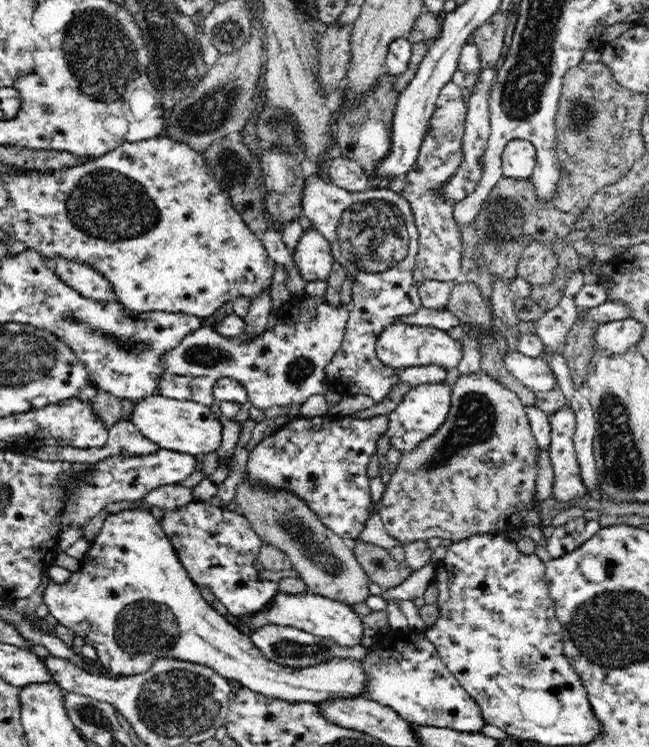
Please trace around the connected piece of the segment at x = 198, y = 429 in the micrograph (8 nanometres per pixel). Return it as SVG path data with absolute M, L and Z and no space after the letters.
M161 394L146 397L134 405L128 420L159 448L191 454L194 457L218 450L222 442L223 426L205 403L166 398Z

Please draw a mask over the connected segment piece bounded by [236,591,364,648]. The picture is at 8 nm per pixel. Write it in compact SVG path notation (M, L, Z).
M278 591L273 598L272 606L258 617L237 617L236 622L253 630L276 623L278 626L292 626L304 630L314 636L332 640L337 645L352 648L360 644L364 625L362 616L356 613L352 606L339 600L332 600L316 593L306 592L301 595L291 595Z

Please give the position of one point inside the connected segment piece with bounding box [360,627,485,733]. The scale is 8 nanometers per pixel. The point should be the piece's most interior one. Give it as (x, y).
(405, 671)

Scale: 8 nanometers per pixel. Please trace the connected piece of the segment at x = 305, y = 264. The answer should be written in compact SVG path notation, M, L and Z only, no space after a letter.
M316 230L304 232L294 250L293 259L306 283L327 280L336 260L330 243Z

